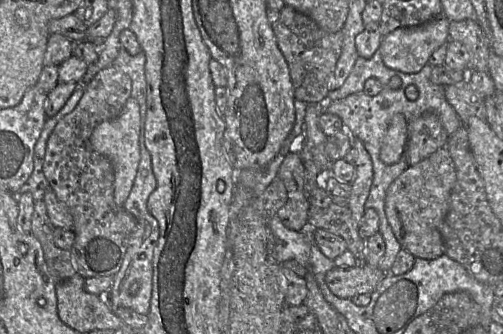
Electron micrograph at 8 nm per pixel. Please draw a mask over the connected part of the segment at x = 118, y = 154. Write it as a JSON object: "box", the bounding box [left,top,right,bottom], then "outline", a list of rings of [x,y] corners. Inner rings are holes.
{"box":[90,96,140,207],"outline":[[[130,96],[120,115],[112,120],[98,124],[90,138],[90,147],[97,153],[108,158],[114,170],[114,200],[123,207],[132,189],[140,163],[140,108],[137,101]]]}

